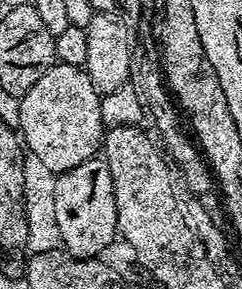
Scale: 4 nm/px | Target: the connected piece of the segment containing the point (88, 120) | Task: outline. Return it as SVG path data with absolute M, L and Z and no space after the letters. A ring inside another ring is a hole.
M55 62L44 77L19 98L19 123L21 142L38 158L46 171L61 173L84 165L95 158L104 143L104 124L98 90L92 85L88 73L82 67Z

